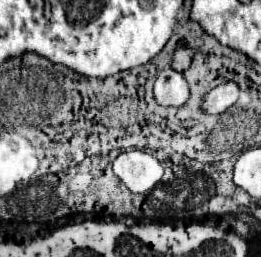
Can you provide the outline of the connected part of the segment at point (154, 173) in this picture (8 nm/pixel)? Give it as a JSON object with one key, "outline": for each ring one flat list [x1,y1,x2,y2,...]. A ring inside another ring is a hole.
{"outline":[[130,150,114,160,114,174,126,184,130,192,148,192,164,174,162,164,144,150]]}

